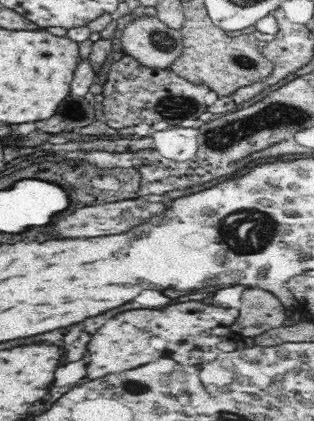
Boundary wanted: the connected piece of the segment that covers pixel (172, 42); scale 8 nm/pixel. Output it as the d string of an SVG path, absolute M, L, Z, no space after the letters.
M154 15L134 17L122 31L121 43L126 55L156 69L170 68L184 48L182 33Z

